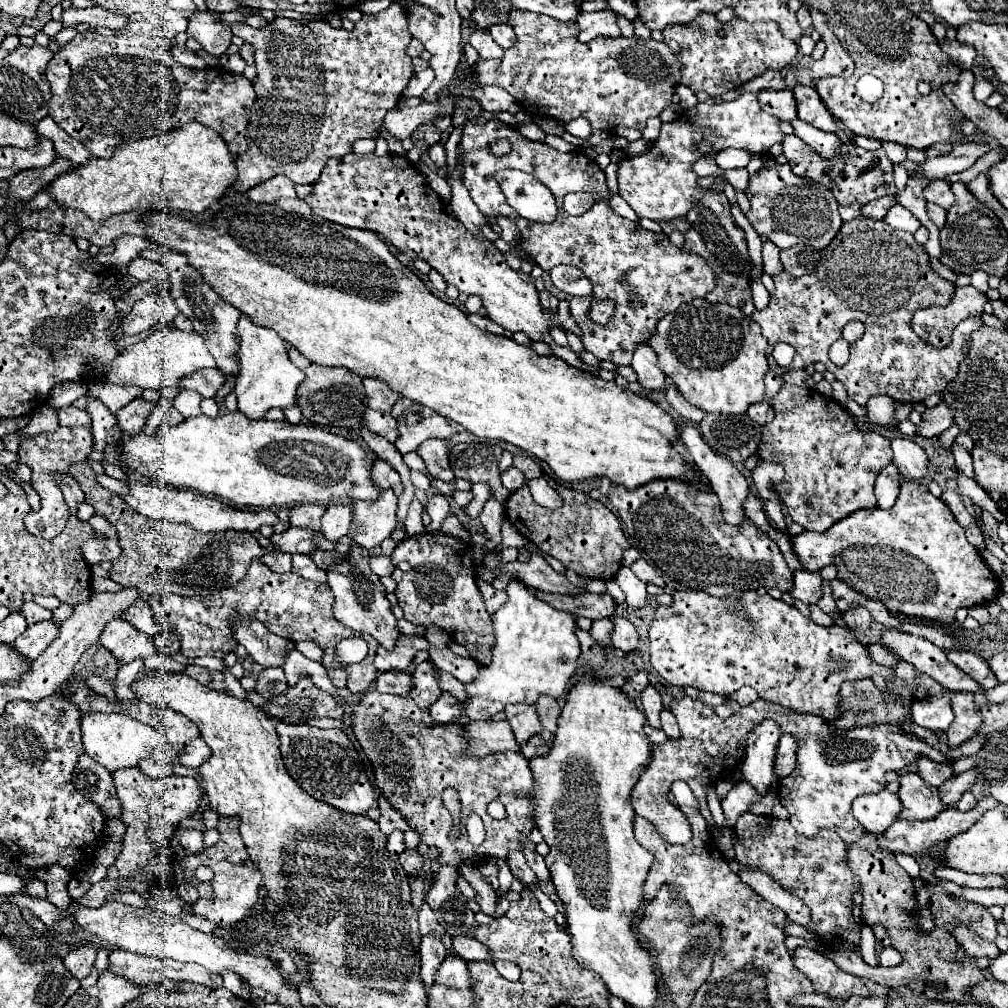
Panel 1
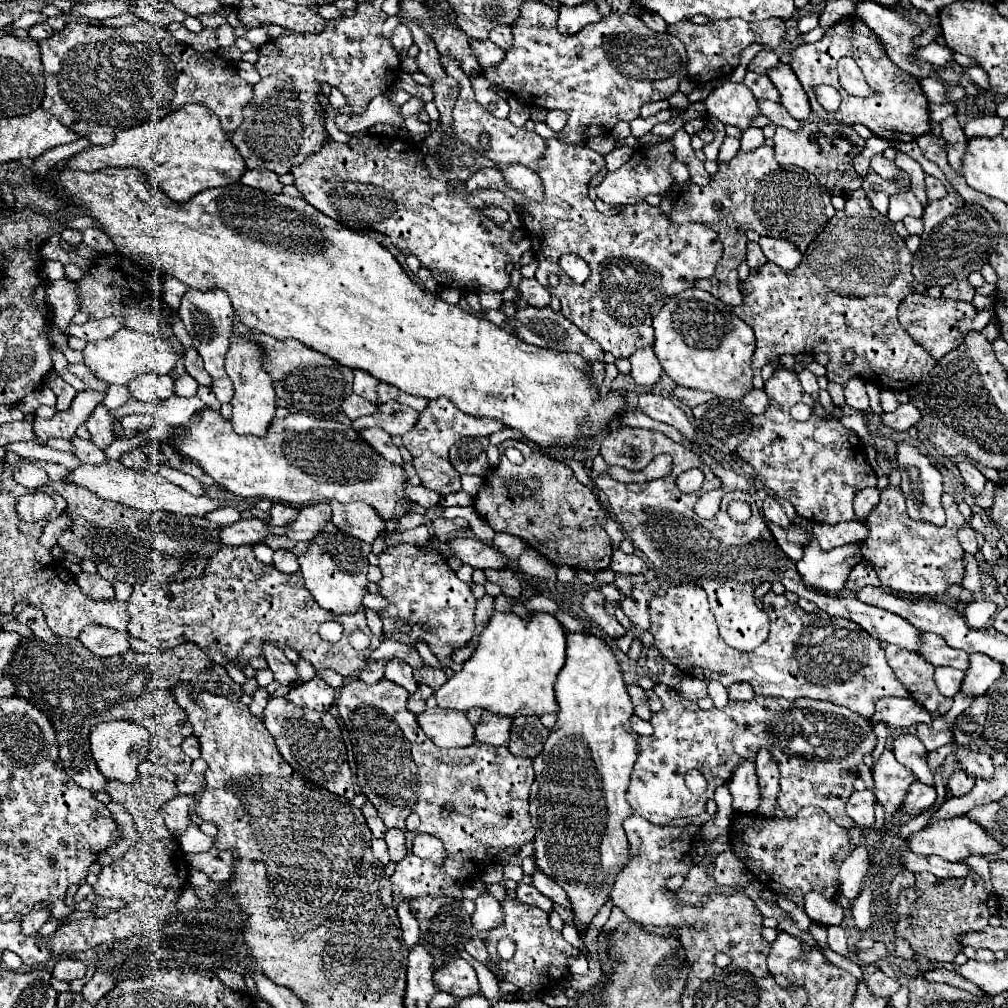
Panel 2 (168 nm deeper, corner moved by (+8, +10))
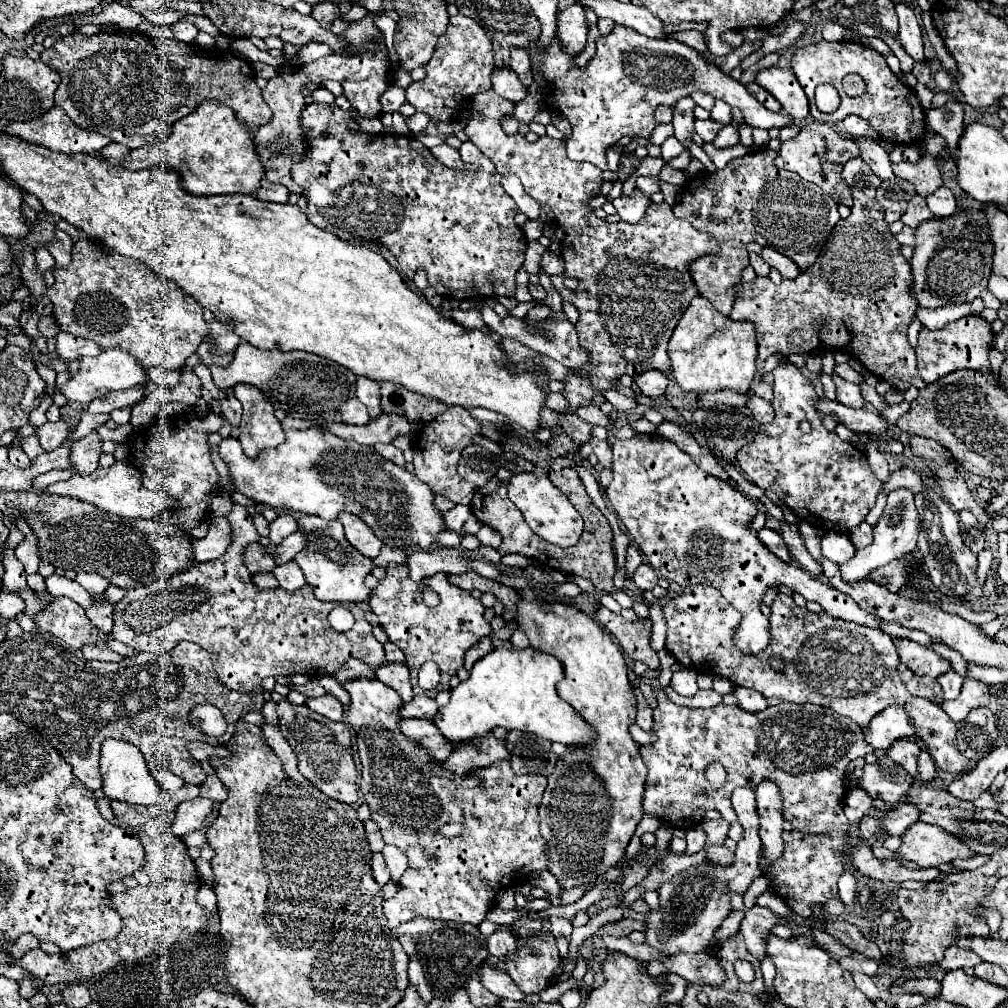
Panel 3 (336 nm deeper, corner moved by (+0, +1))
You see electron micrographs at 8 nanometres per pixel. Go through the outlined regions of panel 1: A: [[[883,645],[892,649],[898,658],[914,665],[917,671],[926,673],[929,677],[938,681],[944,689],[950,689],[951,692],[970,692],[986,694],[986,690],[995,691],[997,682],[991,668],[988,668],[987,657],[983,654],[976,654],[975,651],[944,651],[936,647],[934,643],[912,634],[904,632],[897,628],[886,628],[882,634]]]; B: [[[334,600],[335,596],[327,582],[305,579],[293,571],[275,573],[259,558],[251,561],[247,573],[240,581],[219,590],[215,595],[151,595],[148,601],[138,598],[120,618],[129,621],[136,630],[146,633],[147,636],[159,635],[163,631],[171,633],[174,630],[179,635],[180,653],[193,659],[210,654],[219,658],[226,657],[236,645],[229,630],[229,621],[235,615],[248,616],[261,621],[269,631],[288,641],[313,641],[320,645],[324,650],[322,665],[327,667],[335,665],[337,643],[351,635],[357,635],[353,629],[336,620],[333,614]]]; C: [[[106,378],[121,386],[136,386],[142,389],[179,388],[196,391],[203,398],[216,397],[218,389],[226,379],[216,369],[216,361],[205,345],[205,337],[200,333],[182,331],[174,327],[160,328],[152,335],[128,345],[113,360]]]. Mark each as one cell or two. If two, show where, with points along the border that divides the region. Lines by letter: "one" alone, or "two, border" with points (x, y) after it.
A: two, border (946, 652), (946, 657), (952, 663), (961, 668), (985, 690)
B: two, border (148, 601), (155, 621), (163, 630)
C: two, border (215, 368), (203, 368), (185, 375), (177, 382), (178, 385)

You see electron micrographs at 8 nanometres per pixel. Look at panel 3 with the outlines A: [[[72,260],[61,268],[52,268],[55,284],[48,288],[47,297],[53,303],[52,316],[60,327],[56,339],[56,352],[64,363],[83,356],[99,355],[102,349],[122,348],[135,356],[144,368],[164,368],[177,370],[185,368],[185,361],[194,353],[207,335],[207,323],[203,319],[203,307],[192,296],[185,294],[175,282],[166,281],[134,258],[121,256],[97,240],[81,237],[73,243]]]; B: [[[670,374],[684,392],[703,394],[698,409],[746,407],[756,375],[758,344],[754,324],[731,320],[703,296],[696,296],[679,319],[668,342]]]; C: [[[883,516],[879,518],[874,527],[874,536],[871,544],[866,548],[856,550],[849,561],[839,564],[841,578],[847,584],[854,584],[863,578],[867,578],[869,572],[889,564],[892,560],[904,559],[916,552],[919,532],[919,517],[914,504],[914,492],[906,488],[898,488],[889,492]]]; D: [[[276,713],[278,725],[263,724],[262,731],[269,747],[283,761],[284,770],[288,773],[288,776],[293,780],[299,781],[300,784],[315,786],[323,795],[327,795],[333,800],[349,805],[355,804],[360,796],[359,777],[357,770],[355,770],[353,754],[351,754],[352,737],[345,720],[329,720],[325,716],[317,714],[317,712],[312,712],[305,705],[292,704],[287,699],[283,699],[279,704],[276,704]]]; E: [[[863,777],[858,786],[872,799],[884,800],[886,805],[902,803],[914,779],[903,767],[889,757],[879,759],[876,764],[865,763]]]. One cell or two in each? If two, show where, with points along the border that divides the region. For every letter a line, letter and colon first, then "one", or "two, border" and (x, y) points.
A: two, border (60, 331), (64, 330), (74, 335), (92, 339), (101, 349)
B: two, border (749, 393), (740, 394), (737, 391), (722, 389), (703, 394)
C: one
D: two, border (278, 725), (282, 736), (295, 756), (296, 768), (309, 783)
E: one

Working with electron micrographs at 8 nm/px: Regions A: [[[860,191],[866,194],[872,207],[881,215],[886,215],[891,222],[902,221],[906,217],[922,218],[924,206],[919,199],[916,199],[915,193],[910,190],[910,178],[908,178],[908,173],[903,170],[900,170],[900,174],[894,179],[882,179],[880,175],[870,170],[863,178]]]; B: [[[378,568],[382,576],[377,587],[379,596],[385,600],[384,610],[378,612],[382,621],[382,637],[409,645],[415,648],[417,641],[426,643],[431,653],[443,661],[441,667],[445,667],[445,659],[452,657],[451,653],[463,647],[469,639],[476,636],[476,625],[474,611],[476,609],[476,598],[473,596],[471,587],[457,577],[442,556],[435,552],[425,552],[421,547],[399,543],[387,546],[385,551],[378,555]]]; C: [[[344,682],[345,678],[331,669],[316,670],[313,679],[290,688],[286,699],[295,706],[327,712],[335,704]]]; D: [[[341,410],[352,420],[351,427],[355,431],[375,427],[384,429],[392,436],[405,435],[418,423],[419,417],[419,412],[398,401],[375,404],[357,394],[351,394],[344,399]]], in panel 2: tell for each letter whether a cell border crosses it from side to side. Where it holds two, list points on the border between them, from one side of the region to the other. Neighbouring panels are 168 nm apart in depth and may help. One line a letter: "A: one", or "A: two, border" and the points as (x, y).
A: two, border (909, 190), (902, 190), (890, 197), (886, 214)
B: one
C: two, border (315, 676), (322, 678), (338, 691)
D: two, border (376, 404), (374, 413), (358, 416), (352, 420)

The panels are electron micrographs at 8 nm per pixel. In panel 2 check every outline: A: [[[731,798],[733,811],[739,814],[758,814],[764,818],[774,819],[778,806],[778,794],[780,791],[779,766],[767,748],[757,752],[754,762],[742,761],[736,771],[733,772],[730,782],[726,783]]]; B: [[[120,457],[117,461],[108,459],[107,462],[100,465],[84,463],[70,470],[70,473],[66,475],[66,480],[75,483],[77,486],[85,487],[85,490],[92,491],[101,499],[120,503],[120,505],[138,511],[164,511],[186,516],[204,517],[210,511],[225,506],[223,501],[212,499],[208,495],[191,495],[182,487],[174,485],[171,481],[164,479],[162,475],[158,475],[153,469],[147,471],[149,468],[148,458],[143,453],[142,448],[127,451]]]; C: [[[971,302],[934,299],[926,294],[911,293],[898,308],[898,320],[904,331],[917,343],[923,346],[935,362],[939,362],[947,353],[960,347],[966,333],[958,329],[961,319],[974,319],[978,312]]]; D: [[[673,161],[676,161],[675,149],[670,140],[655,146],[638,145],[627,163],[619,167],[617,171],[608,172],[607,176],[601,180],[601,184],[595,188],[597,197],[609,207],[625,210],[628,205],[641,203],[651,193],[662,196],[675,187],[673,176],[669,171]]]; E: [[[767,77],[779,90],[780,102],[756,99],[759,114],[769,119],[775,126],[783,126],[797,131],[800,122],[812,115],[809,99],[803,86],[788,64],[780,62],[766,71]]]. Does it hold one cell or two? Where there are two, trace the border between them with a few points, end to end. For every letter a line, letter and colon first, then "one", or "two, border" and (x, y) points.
A: two, border (754, 762), (754, 771), (760, 795), (757, 813)
B: two, border (118, 459), (123, 465), (130, 468), (147, 467)
C: one
D: one
E: two, border (780, 101), (780, 104), (800, 121)

